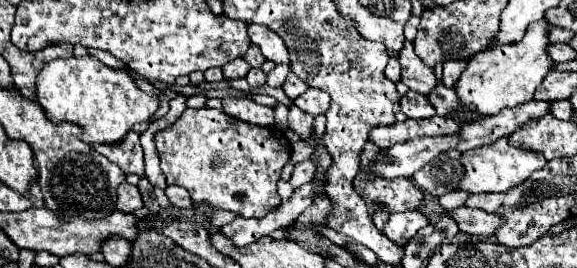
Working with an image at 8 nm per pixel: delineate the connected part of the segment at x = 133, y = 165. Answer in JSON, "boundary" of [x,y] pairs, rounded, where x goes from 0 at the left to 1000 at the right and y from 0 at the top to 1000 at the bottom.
{"boundary":[[[222,489],[211,526],[198,541],[163,541],[163,556],[194,608],[201,608],[211,631],[211,646],[236,646],[239,660],[250,660],[250,578],[243,556],[239,496]]]}

